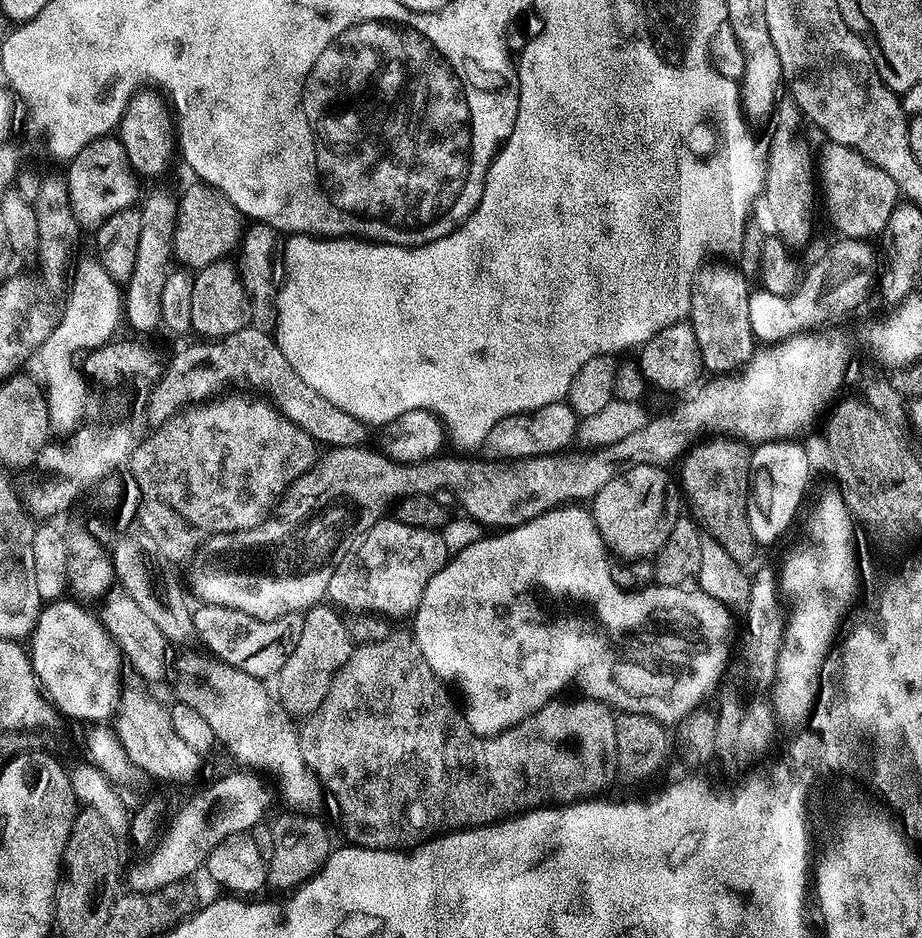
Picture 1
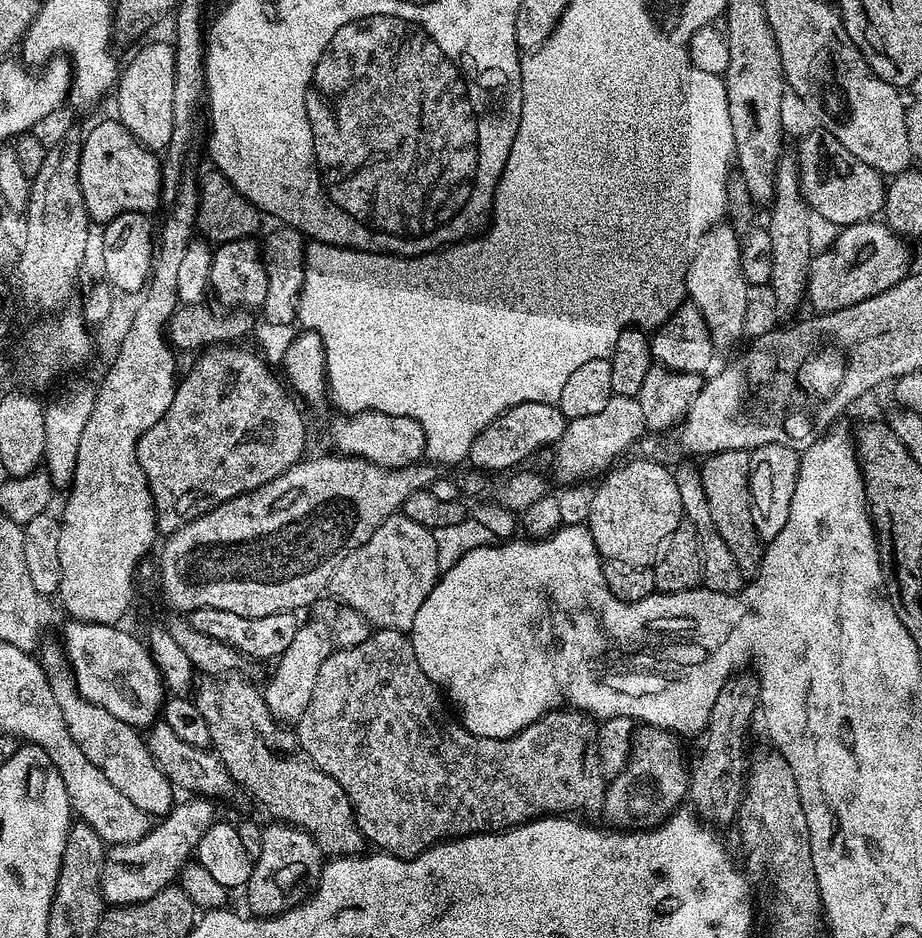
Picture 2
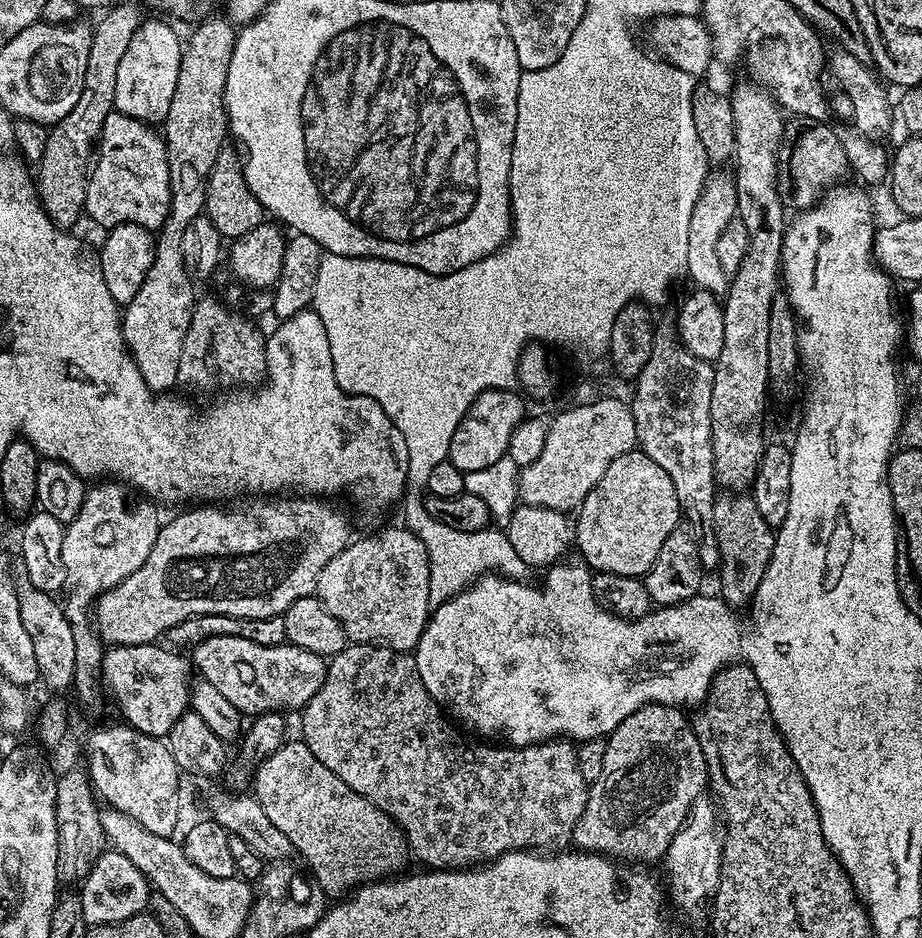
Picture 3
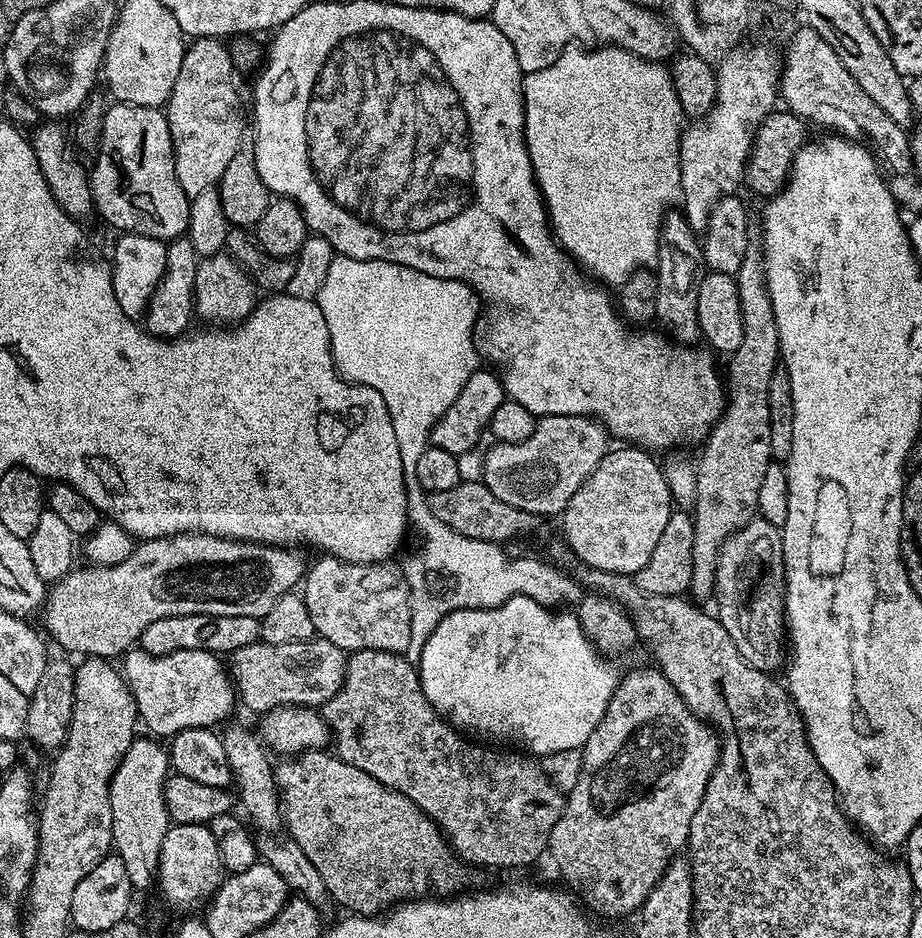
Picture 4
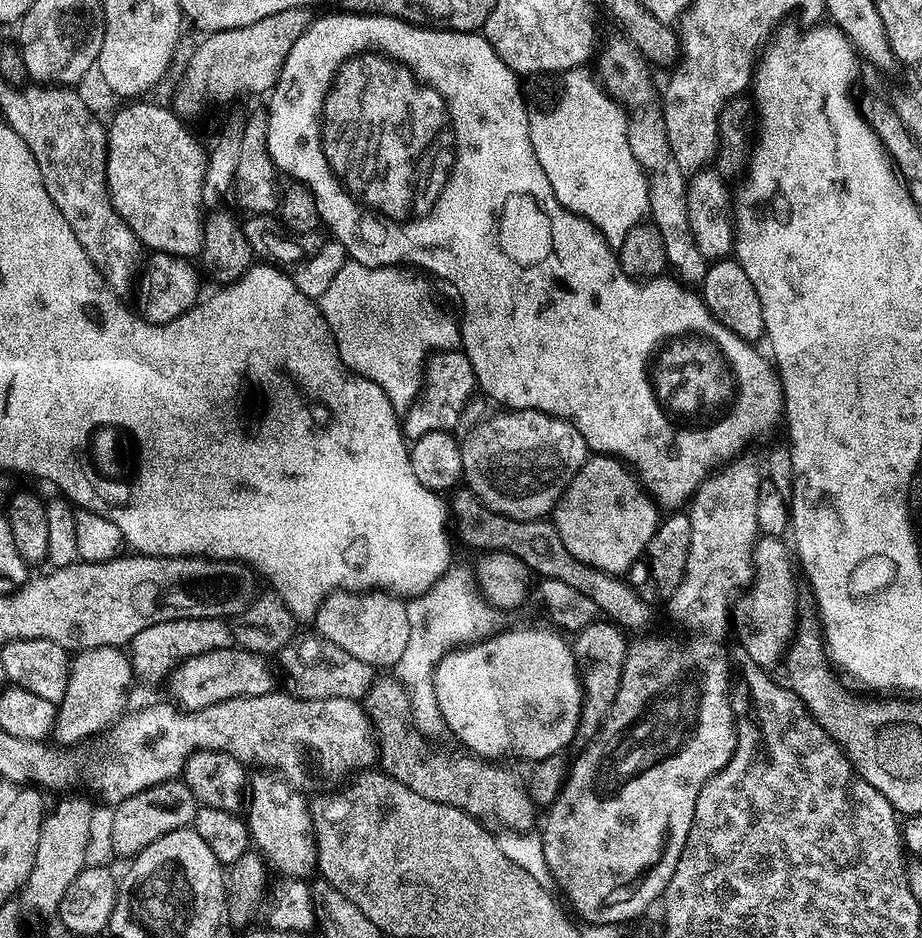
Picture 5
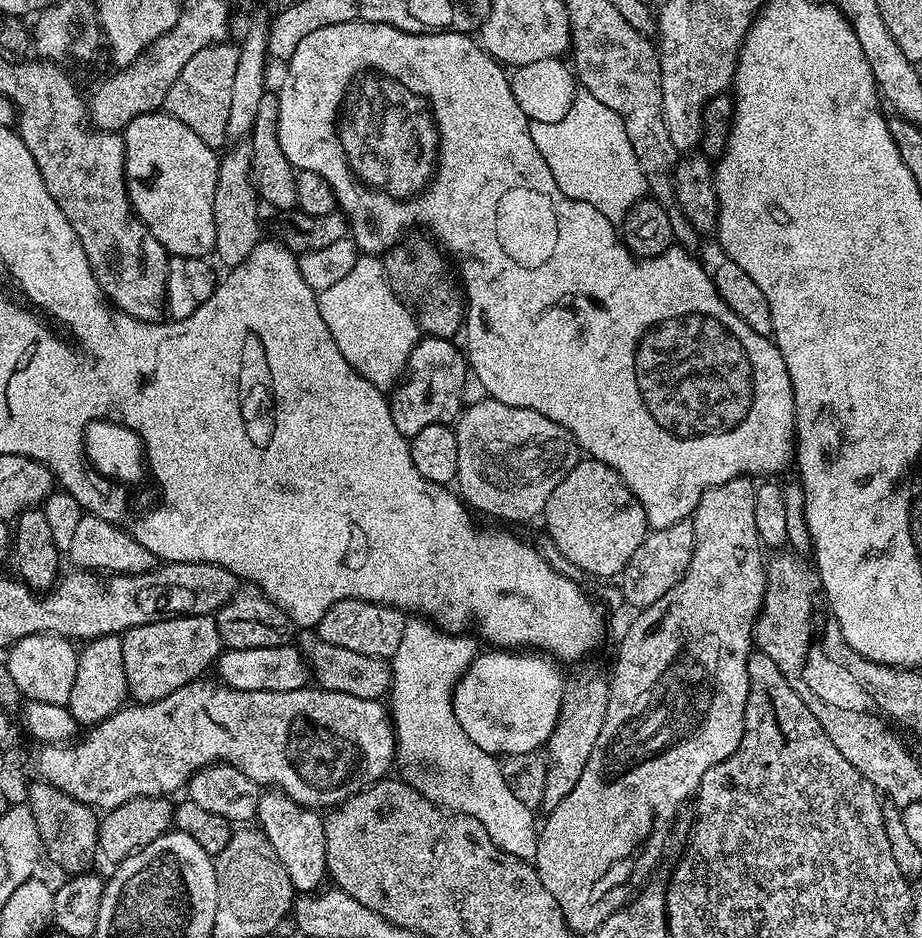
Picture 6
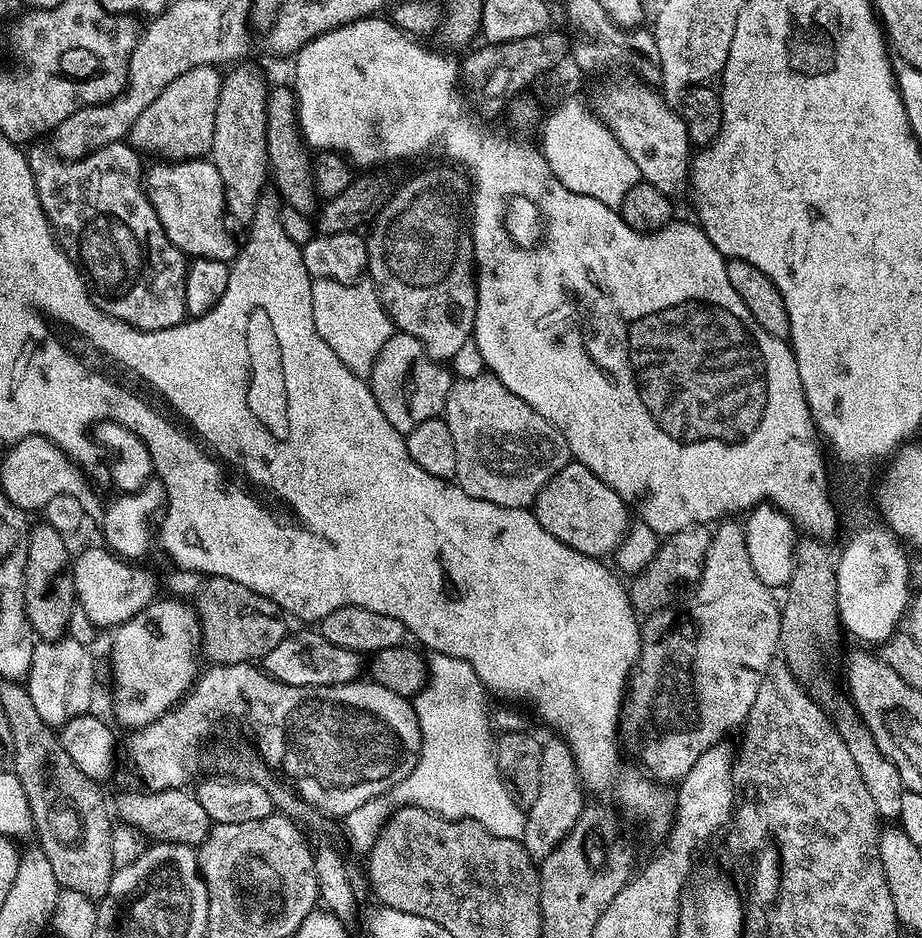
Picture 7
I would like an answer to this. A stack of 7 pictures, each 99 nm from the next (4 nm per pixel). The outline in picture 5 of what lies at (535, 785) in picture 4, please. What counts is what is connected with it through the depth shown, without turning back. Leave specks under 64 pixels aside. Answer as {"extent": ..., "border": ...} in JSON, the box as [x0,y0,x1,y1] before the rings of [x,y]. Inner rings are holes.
{"extent":[362,675,538,834],"border":[[[377,675],[364,695],[362,707],[374,733],[379,771],[402,782],[402,786],[410,786],[414,794],[457,808],[477,822],[489,820],[500,828],[509,828],[507,831],[512,834],[528,834],[537,827],[538,806],[530,798],[523,779],[503,768],[503,763],[485,760],[467,750],[447,752],[435,748],[414,723],[412,698],[395,675]]]}

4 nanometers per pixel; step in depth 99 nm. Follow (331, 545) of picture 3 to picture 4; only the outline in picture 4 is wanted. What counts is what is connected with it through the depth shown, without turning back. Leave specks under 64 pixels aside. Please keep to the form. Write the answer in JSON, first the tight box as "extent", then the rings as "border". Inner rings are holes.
{"extent":[42,532,306,658],"border":[[[201,532],[145,540],[117,564],[73,567],[51,585],[42,617],[49,634],[65,648],[65,653],[120,658],[139,641],[142,630],[150,622],[158,622],[158,618],[263,618],[278,598],[303,581],[306,563],[296,552],[288,546],[251,544],[249,540],[227,540]]]}

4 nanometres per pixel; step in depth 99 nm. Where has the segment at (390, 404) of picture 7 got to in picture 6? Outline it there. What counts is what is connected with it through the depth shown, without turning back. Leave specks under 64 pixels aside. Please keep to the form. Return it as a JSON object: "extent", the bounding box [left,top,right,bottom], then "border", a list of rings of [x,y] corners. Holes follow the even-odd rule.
{"extent":[390,335,470,438],"border":[[[425,335],[412,347],[407,369],[390,396],[394,426],[405,438],[416,436],[426,426],[451,425],[465,407],[462,386],[466,386],[470,369],[465,353],[452,343],[442,336]]]}

